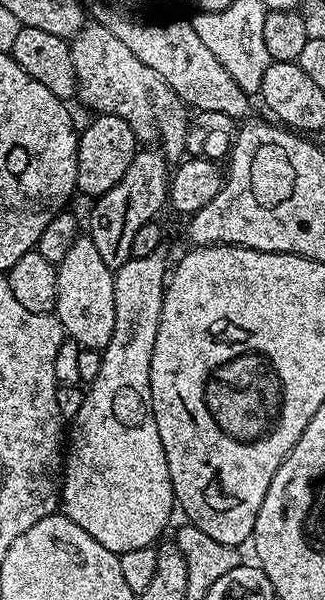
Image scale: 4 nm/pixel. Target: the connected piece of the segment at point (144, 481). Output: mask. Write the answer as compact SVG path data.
M162 249L153 252L149 256L141 256L140 258L130 258L125 264L121 264L121 268L114 271L115 279L113 280L113 340L109 340L109 344L101 351L103 359L101 360L101 372L97 372L97 376L86 387L83 403L81 404L81 412L77 412L77 416L69 426L69 441L65 446L65 465L61 475L61 512L69 520L73 520L73 524L77 524L77 528L85 528L85 532L89 532L89 536L93 536L93 540L97 540L97 544L105 544L105 548L109 548L109 552L114 554L124 554L125 552L133 552L133 548L145 548L146 546L155 546L156 543L164 537L163 529L167 526L167 521L171 518L171 509L176 509L177 503L175 493L171 487L171 477L169 476L169 464L165 460L165 448L161 448L161 432L157 432L157 420L153 416L153 400L151 399L151 361L153 360L153 344L157 344L157 324L161 324L161 308L163 307L162 299L165 289L165 279L169 274L169 265L167 266L166 253Z

